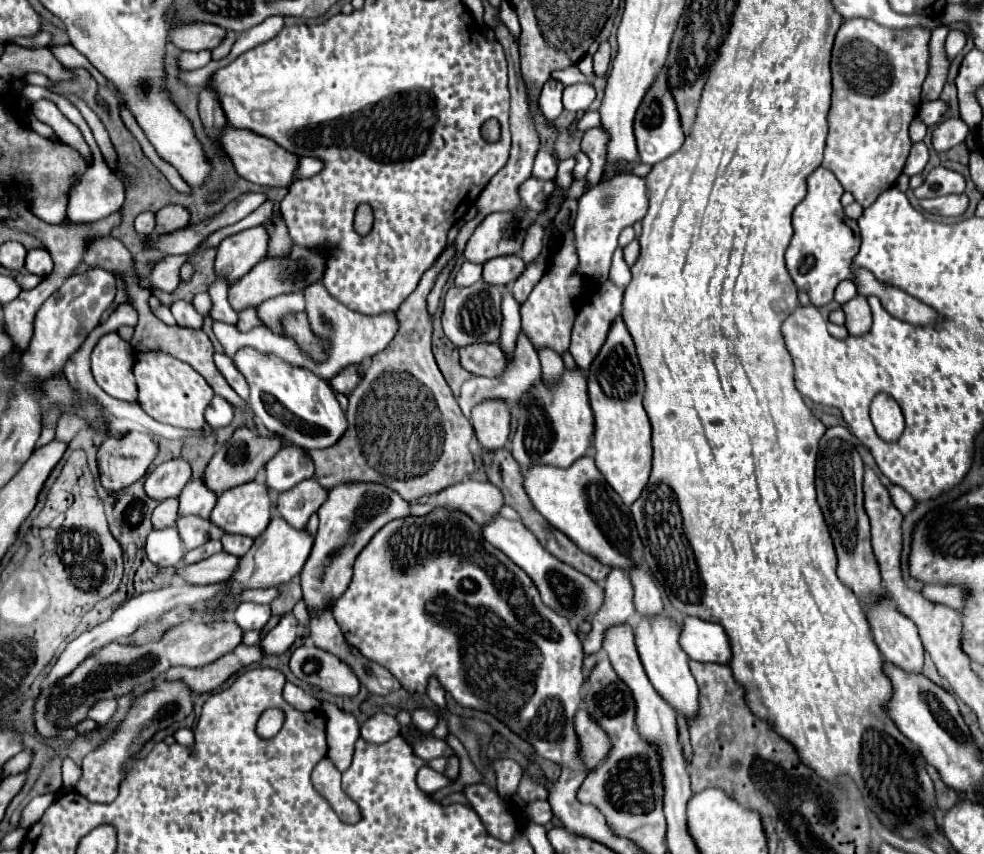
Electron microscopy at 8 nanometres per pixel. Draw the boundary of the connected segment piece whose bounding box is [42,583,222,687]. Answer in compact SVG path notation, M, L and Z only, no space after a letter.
M174 583L166 589L158 589L158 591L148 591L148 593L142 593L138 597L132 597L128 599L120 609L116 609L112 613L112 617L100 625L96 625L94 629L82 633L80 637L76 637L72 643L68 643L68 647L64 649L64 653L60 655L60 659L56 661L56 665L52 667L52 671L48 673L46 681L42 683L42 687L46 685L52 685L54 681L66 677L68 673L72 673L76 669L76 665L88 657L92 651L112 643L112 641L126 641L128 637L132 637L132 633L136 633L140 627L148 625L148 623L154 623L156 619L162 619L162 615L166 615L168 611L176 609L176 607L188 607L188 605L194 605L202 599L210 599L212 595L216 595L222 587L220 585L206 585L206 587L196 587L196 585L184 585L184 583Z

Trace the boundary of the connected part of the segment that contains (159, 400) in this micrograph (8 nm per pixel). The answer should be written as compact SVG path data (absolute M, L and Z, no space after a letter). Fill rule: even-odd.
M160 351L136 353L134 377L138 385L138 403L152 419L182 429L204 427L204 409L212 401L214 391L190 365L174 359L172 355L162 355Z

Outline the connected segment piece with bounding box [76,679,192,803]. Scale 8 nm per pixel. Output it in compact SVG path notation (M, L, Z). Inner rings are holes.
M156 681L154 689L140 695L132 709L130 715L126 717L126 721L120 725L118 733L112 735L104 745L100 745L96 751L88 753L84 763L82 763L82 777L76 785L76 791L82 793L86 799L94 801L94 803L112 803L118 795L118 785L122 779L120 767L122 767L122 759L132 757L136 751L142 749L142 745L160 729L172 725L174 721L182 721L184 717L188 717L192 711L192 693L184 683L168 683L168 681Z

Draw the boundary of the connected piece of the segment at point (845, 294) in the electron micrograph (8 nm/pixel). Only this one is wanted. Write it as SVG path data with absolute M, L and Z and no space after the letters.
M840 281L838 287L836 287L836 295L834 295L834 299L842 305L842 303L850 301L854 295L856 295L856 285L854 285L852 281Z

